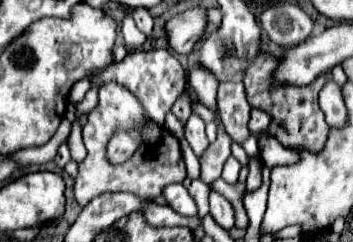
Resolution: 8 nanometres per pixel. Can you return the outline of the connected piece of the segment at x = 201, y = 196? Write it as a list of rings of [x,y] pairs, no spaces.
[[[184,179],[184,183],[182,183],[186,189],[188,189],[188,193],[194,197],[194,201],[196,201],[196,205],[198,205],[198,217],[204,221],[204,217],[208,215],[208,195],[210,195],[210,189],[208,189],[208,185],[204,185],[200,179],[196,179],[196,181],[192,181],[192,179]]]

